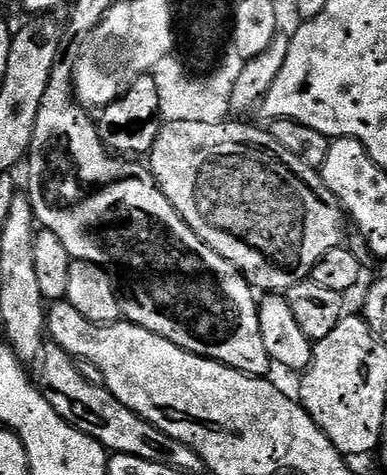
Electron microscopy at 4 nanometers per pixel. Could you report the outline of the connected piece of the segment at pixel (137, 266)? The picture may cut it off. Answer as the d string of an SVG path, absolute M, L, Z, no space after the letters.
M59 60L57 62L52 68L52 76L48 80L48 92L44 92L40 116L36 116L36 128L30 145L28 165L25 167L25 170L27 169L27 188L25 186L25 189L28 191L28 197L34 209L37 225L43 230L56 232L56 236L60 236L60 244L64 244L64 248L68 248L71 259L80 262L95 262L97 266L110 273L122 303L125 321L135 322L140 328L148 328L148 332L156 332L156 336L164 336L164 340L172 340L172 344L176 344L193 354L198 354L202 358L211 358L245 374L269 375L271 373L269 370L272 369L272 361L267 349L264 348L264 341L260 332L260 316L258 315L259 303L256 301L256 294L250 283L231 262L224 260L224 256L220 256L212 248L208 248L208 244L204 244L204 240L200 240L200 236L196 236L196 232L191 226L178 215L176 208L172 208L168 196L164 196L164 192L158 187L158 181L154 179L153 174L149 172L122 174L127 159L122 156L115 156L106 149L106 145L102 143L102 138L98 134L97 121L93 117L90 119L91 111L76 101L74 72L75 63L73 61Z

